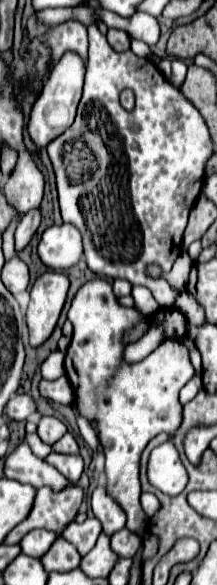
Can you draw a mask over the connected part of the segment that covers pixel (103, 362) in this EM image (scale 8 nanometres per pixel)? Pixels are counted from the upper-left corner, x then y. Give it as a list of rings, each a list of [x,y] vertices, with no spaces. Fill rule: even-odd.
[[[90,280],[76,292],[68,310],[68,320],[74,326],[74,334],[66,350],[66,374],[74,388],[78,408],[90,422],[96,420],[98,424],[100,442],[106,456],[108,494],[112,494],[116,502],[120,502],[122,510],[128,516],[126,528],[132,532],[146,528],[148,522],[148,516],[140,506],[142,450],[156,436],[156,432],[174,435],[176,428],[180,426],[182,412],[178,394],[194,376],[188,348],[180,342],[164,342],[142,362],[128,366],[126,362],[122,362],[124,344],[120,342],[120,334],[128,326],[136,324],[140,318],[146,316],[142,316],[134,308],[122,308],[116,302],[112,286],[106,280]],[[168,366],[174,366],[174,370],[166,370]]]

